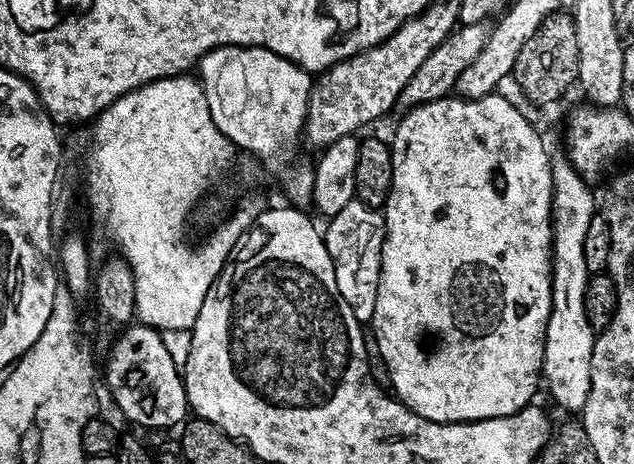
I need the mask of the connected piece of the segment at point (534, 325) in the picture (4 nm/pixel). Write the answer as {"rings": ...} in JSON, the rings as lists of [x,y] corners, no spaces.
{"rings":[[[495,92],[484,94],[480,98],[461,98],[449,96],[439,98],[430,104],[415,106],[412,110],[403,115],[404,119],[396,126],[396,135],[390,138],[392,147],[392,183],[386,204],[382,207],[384,216],[384,243],[382,244],[382,268],[378,276],[378,296],[374,300],[374,316],[370,323],[370,332],[378,340],[378,348],[382,351],[382,360],[386,360],[386,368],[390,372],[392,390],[395,397],[403,402],[409,410],[413,410],[418,416],[422,416],[431,422],[477,422],[483,418],[501,418],[510,416],[523,410],[525,406],[533,401],[536,394],[536,385],[539,387],[542,382],[542,371],[544,369],[544,333],[548,317],[552,311],[552,160],[550,150],[544,147],[540,139],[537,127],[510,104],[510,100],[502,100],[502,96]]]}

